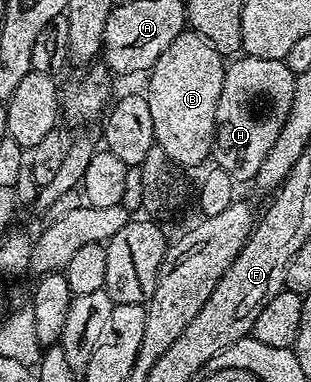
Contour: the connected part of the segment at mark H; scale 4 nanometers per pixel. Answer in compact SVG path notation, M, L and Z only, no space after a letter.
M247 55L236 63L228 62L223 73L221 97L217 97L215 140L211 146L214 166L225 169L236 184L254 180L261 161L269 155L289 105L293 105L295 75L281 59Z

